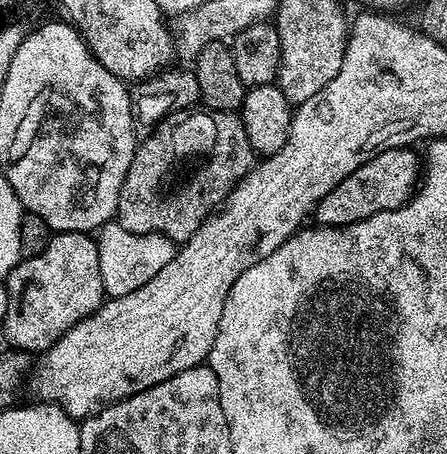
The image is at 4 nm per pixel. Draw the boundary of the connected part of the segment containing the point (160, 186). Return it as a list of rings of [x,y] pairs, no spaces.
[[[207,109],[175,111],[139,140],[126,181],[122,181],[115,218],[130,233],[158,233],[177,245],[185,243],[223,204],[236,182],[252,170],[257,159],[239,114]]]

